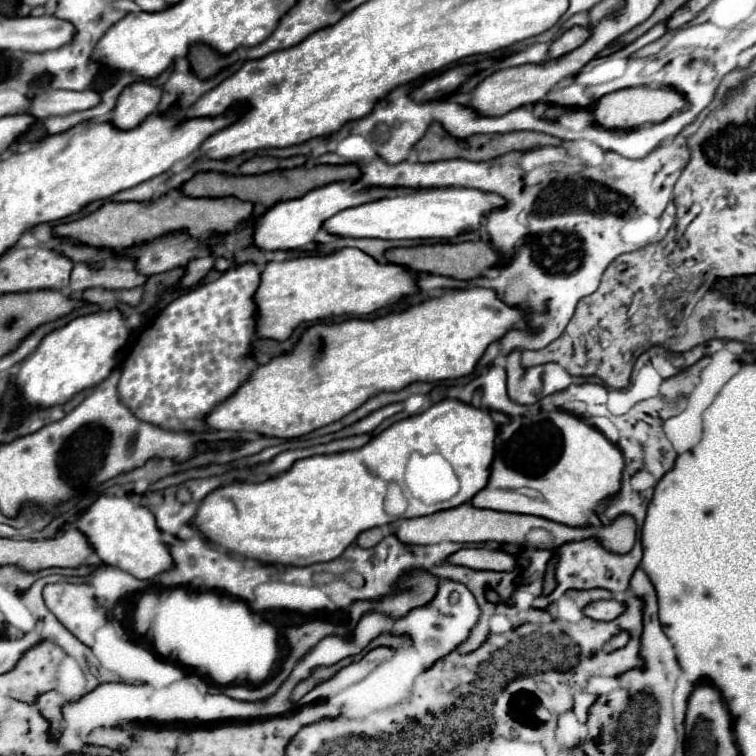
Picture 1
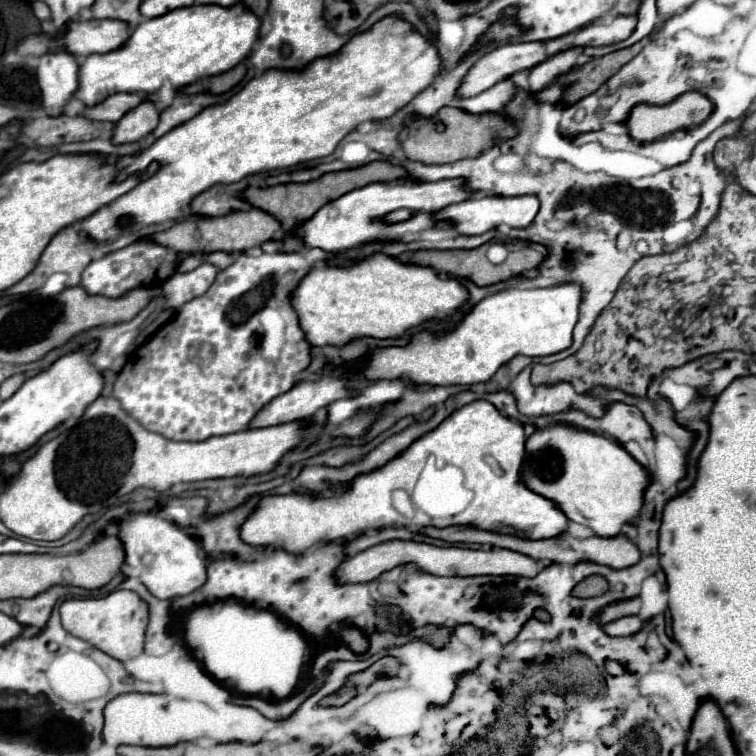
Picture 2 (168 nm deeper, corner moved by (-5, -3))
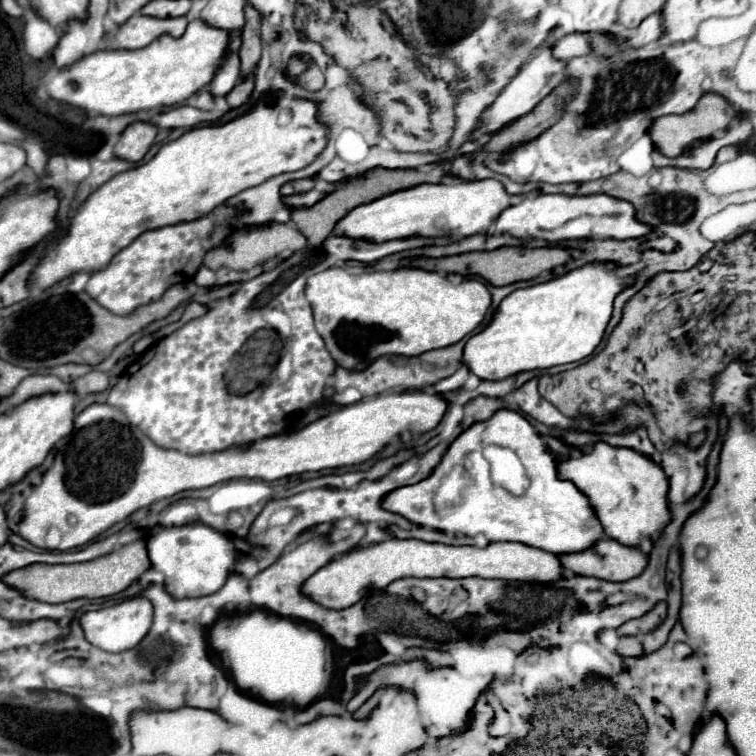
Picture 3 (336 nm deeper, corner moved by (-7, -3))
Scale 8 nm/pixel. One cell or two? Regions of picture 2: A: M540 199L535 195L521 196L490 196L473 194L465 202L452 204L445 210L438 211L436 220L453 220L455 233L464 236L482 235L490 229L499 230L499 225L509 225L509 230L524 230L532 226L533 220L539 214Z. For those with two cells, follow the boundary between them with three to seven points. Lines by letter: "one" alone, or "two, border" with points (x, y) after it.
A: one

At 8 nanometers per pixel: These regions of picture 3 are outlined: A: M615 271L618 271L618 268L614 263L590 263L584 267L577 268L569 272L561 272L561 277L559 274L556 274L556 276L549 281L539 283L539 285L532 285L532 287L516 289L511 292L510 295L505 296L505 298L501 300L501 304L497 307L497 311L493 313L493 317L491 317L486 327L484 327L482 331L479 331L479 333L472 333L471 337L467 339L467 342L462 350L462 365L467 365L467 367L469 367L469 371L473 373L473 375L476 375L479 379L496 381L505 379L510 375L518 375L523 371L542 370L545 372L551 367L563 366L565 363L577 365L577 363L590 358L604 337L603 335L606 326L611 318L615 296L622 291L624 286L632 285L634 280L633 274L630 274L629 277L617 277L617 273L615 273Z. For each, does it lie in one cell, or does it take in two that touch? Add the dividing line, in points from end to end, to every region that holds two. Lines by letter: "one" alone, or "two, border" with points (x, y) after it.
A: one

